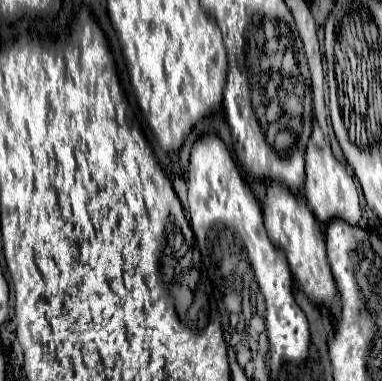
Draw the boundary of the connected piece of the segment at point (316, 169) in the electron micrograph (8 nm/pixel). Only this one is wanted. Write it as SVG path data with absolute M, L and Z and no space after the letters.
M314 120L312 136L310 136L308 148L306 148L306 184L304 184L304 194L306 194L308 206L310 206L310 210L312 210L312 214L316 216L318 222L326 224L332 218L342 218L350 226L358 226L360 224L360 198L358 198L358 188L354 184L354 178L348 174L346 166L340 164L332 156L330 144L324 140L322 130L320 130L316 120Z

